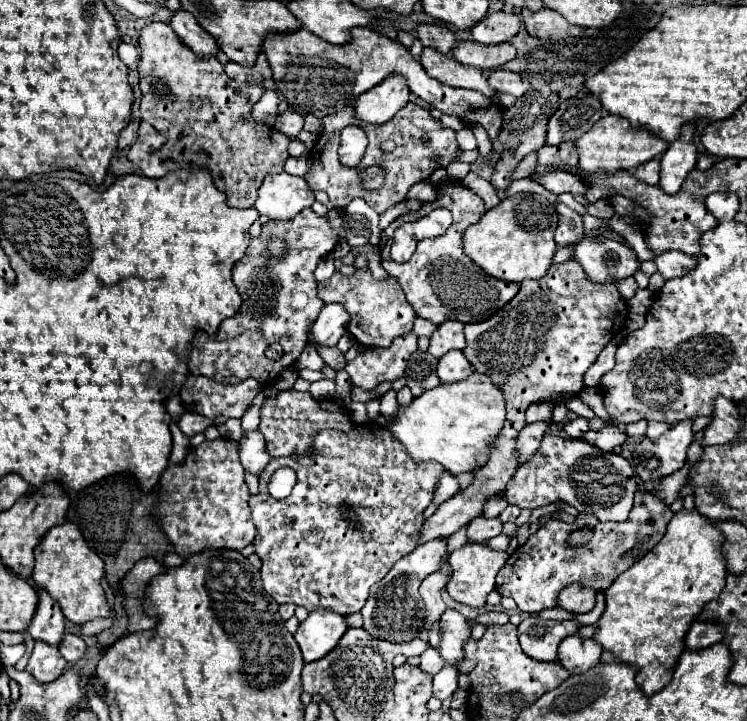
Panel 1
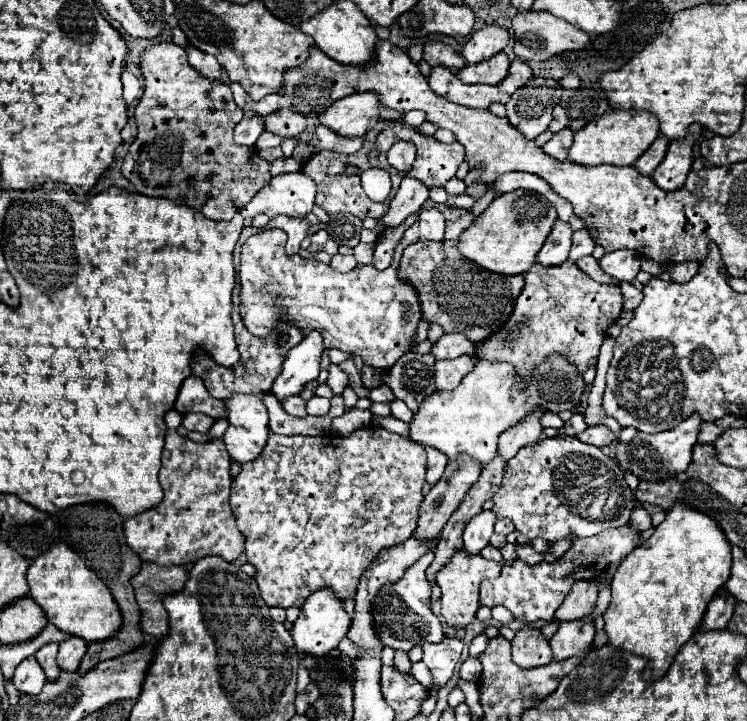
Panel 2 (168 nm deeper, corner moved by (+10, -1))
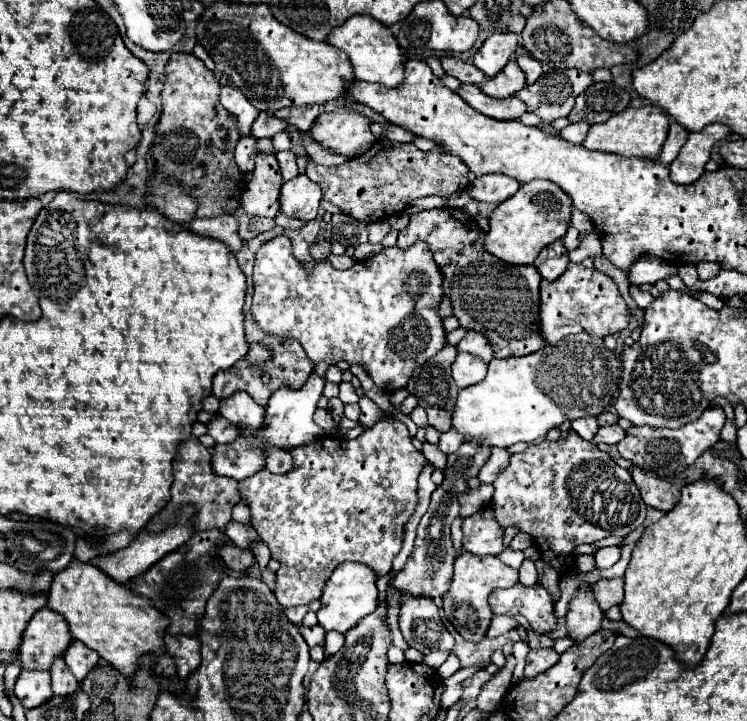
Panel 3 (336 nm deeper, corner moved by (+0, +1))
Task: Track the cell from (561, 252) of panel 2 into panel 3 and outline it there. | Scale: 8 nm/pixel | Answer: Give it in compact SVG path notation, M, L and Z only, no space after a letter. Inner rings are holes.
M557 241L551 247L545 247L533 265L537 267L537 271L541 273L543 279L553 281L565 271L567 263L569 263L567 249L563 247L563 241Z

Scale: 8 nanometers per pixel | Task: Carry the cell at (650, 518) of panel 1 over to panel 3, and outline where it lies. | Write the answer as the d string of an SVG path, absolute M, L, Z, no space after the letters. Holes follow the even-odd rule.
M517 583L509 589L495 589L489 597L489 605L495 615L523 615L537 633L547 633L557 621L553 599L541 585L523 587Z

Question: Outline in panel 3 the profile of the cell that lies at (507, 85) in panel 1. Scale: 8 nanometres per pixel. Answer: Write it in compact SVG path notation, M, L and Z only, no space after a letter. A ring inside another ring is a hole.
M519 55L517 65L523 69L527 75L527 83L535 83L541 75L541 63L537 59L531 59L531 55Z

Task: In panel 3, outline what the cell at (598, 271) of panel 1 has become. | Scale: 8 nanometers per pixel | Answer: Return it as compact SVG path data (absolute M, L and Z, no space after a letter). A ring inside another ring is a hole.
M641 257L631 269L629 269L629 281L633 285L655 285L661 279L669 279L673 275L677 275L677 267L671 263L663 263L663 259L657 257Z

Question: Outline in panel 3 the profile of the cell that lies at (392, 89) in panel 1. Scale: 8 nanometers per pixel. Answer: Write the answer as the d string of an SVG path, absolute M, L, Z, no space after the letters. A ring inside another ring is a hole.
M339 109L335 113L321 113L311 127L311 135L321 147L333 153L359 157L375 143L369 127L369 119L361 113Z

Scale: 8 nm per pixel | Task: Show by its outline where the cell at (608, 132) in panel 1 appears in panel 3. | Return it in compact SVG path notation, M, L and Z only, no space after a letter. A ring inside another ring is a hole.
M657 105L627 107L625 111L607 119L605 123L591 125L583 145L591 151L605 151L605 153L615 153L615 155L623 155L623 157L655 159L661 153L661 147L667 139L667 131L669 131L669 117L661 107L657 107Z

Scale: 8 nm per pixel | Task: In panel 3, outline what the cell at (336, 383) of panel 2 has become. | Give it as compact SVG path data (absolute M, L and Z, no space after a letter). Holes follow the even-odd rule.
M343 381L343 383L339 385L339 389L341 389L339 399L341 399L341 403L343 403L343 405L349 405L349 403L357 403L357 401L359 401L359 397L357 397L357 393L355 393L355 389L353 389L353 385L351 385L351 383Z

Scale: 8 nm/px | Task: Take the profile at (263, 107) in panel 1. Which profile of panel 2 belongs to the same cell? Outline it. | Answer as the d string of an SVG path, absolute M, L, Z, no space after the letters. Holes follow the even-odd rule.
M261 115L243 117L243 121L235 125L235 141L237 141L239 145L255 145L257 137L265 131L263 119L265 119L265 117L261 117Z

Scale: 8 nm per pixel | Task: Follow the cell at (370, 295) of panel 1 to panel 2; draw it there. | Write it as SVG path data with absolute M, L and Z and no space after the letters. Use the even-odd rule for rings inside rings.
M433 207L425 209L397 243L391 267L377 271L372 264L358 265L349 273L339 273L325 263L301 255L287 255L287 235L281 229L255 233L241 247L239 279L243 323L257 337L271 335L271 329L279 321L291 321L303 333L317 329L323 333L325 349L337 347L345 353L359 355L371 367L389 369L397 357L409 351L409 343L421 321L415 289L397 277L401 253L415 241L441 239L443 233L445 217L441 217L441 211Z

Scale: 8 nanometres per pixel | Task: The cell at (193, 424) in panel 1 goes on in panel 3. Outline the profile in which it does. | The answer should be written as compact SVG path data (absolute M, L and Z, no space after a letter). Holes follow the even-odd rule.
M217 417L215 421L211 421L207 425L207 429L209 429L209 435L217 443L231 443L231 441L235 441L239 437L239 429L231 421L227 421L223 417Z

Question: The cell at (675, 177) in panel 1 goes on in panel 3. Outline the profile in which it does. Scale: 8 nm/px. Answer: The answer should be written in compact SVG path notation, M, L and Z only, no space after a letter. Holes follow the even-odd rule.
M713 123L699 133L691 133L677 159L669 165L671 179L675 179L675 183L695 183L705 173L705 163L709 161L713 145L729 135L731 129L721 123Z

